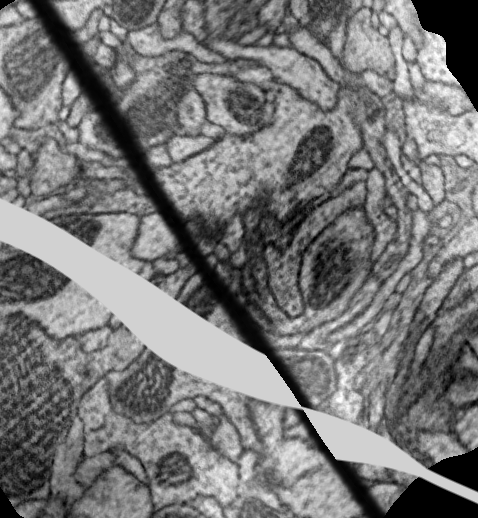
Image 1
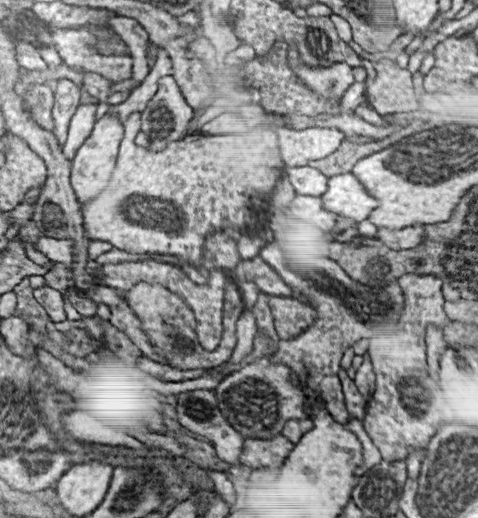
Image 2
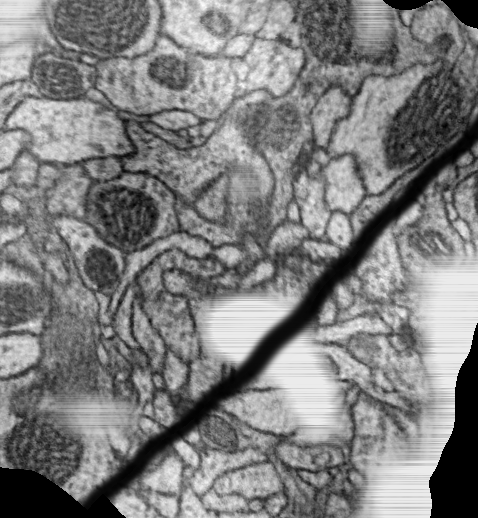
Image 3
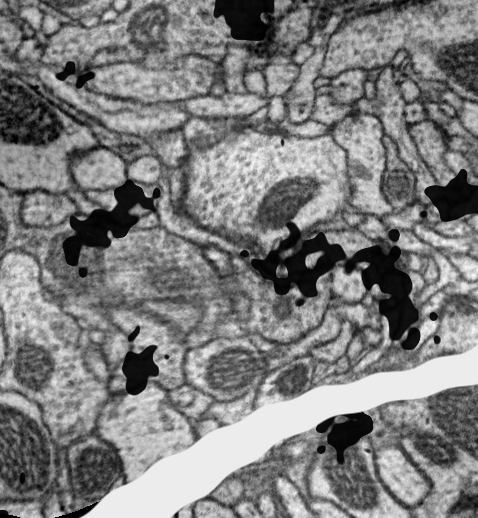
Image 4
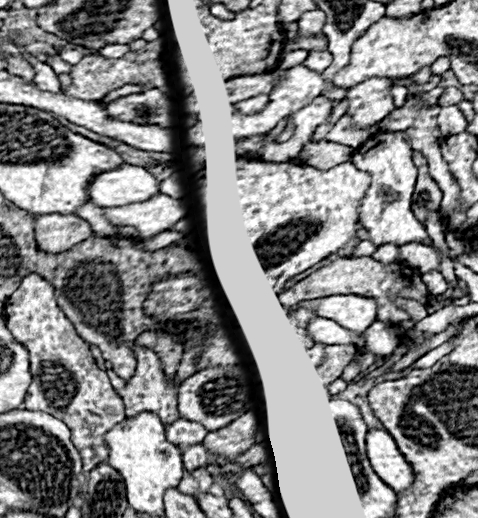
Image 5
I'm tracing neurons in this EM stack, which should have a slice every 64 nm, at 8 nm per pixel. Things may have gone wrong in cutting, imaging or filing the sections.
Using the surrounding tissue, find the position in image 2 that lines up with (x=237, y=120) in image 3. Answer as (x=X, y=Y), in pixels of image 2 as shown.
(x=373, y=317)

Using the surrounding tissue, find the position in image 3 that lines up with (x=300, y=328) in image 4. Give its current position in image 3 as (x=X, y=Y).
(x=149, y=290)

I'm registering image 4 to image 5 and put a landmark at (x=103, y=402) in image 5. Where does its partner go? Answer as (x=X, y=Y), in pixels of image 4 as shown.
(x=82, y=377)

